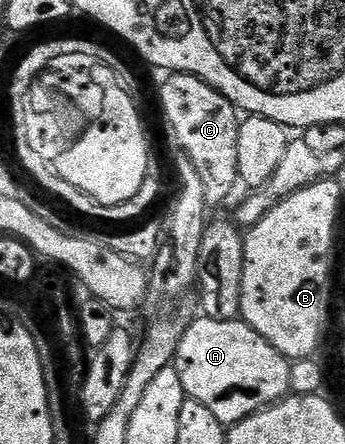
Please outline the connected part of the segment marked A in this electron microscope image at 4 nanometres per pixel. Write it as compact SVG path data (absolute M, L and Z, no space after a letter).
M205 315L194 320L180 339L172 366L180 375L187 398L204 403L227 427L283 400L291 392L290 367L285 355L245 321L221 321Z

